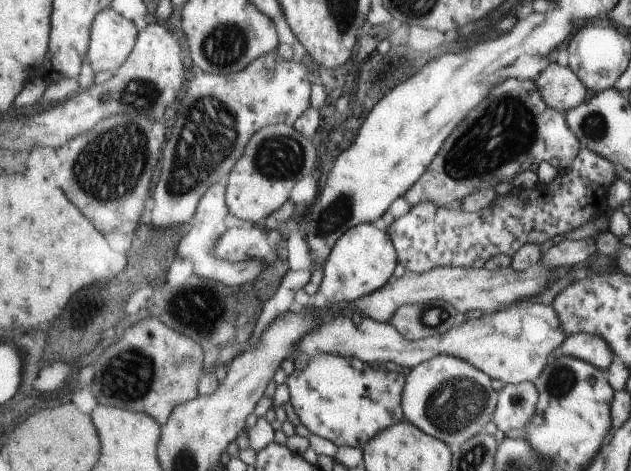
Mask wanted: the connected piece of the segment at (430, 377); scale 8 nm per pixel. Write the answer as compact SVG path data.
M440 354L417 365L407 378L403 400L405 420L452 448L485 432L485 426L494 420L498 391L493 388L493 379L472 362L457 355Z

